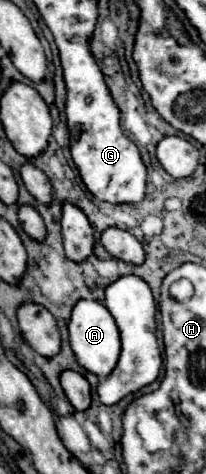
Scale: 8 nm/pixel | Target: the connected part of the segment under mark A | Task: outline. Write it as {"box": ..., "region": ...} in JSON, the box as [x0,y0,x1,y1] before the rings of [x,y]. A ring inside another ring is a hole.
{"box":[68,300,120,378],"region":[[[80,300],[72,310],[68,330],[70,330],[70,346],[74,350],[74,356],[78,358],[78,364],[96,376],[102,378],[110,376],[120,358],[120,334],[108,308],[96,300]]]}

